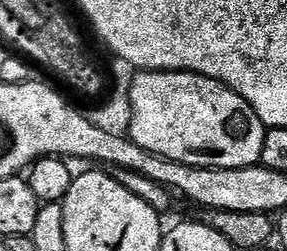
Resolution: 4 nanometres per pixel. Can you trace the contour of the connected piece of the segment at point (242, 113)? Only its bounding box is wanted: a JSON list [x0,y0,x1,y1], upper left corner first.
[128,71,267,169]

